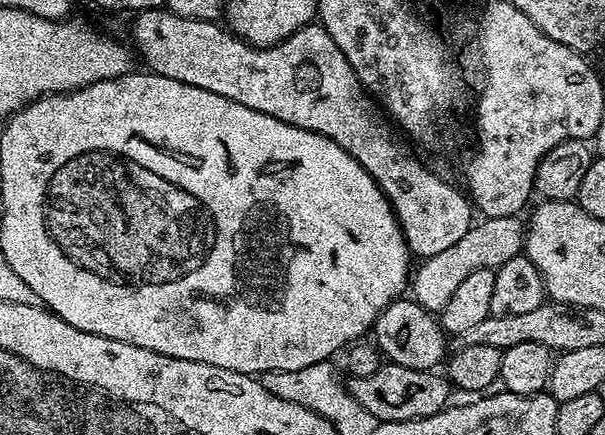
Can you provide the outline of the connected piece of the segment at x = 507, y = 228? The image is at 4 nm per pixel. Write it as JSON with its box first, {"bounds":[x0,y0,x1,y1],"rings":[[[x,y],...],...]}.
{"bounds":[410,216,526,312],"rings":[[[507,216],[506,218],[487,217],[466,232],[454,242],[449,249],[439,254],[425,257],[416,271],[413,271],[410,280],[410,292],[413,300],[424,309],[439,312],[450,300],[450,295],[457,290],[459,283],[472,274],[475,269],[491,268],[493,270],[504,265],[516,256],[521,255],[524,247],[526,226],[520,216]]]}

